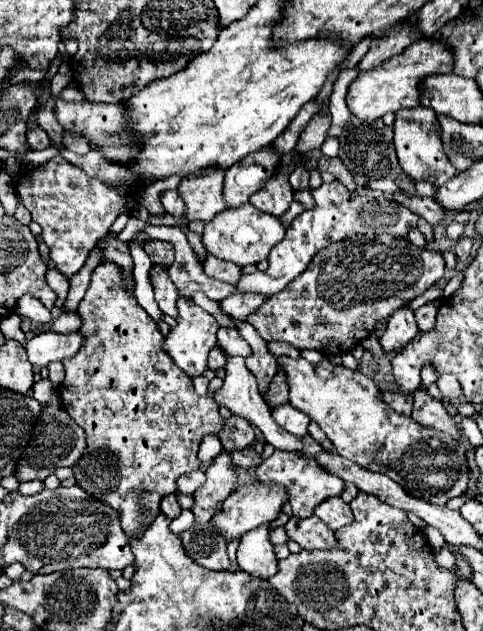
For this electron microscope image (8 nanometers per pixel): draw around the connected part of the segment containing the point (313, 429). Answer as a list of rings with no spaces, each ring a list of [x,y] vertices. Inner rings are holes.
[[[311,421],[308,426],[308,434],[310,434],[325,450],[331,451],[334,446],[326,437],[326,434],[320,429],[318,424]]]

